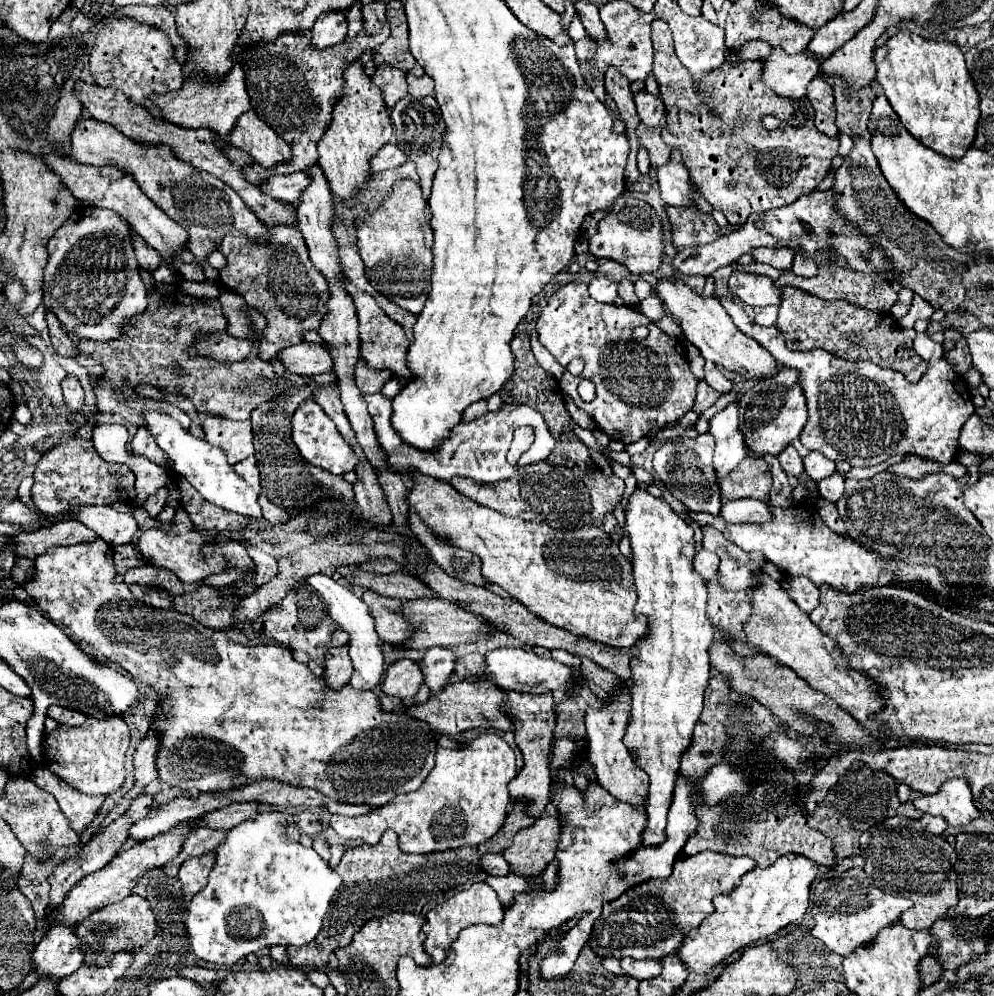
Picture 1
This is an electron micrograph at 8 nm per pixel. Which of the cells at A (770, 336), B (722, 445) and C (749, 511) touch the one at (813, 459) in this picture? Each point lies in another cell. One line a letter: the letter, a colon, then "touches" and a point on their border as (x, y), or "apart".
A: touches (822, 454)
B: apart
C: apart

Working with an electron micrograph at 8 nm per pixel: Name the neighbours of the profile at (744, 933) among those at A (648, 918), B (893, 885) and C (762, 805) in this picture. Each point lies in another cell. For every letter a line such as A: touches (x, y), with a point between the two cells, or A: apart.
A: touches (714, 907)
B: apart
C: touches (796, 853)

